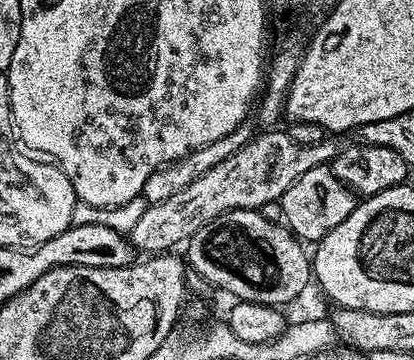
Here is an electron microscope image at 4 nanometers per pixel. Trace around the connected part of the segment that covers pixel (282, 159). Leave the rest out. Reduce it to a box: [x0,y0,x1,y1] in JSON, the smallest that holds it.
[128,129,339,256]

